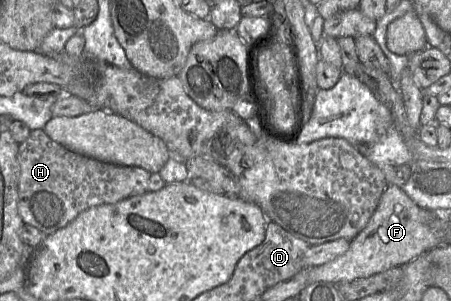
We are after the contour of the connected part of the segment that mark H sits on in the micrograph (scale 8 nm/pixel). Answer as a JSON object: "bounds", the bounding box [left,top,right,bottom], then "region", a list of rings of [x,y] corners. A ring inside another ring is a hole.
{"bounds":[18,129,167,235],"region":[[[44,129],[31,130],[28,138],[19,144],[18,154],[18,211],[24,223],[35,226],[45,235],[63,228],[90,207],[116,203],[129,197],[158,191],[167,184],[159,172],[150,172],[138,166],[107,163],[73,152],[52,140]]]}

